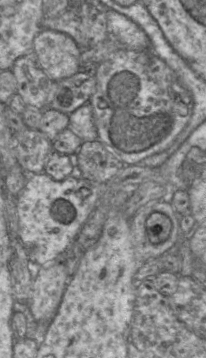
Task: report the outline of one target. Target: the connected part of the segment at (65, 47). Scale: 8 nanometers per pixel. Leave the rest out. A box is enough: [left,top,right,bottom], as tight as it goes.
[32,29,82,81]

